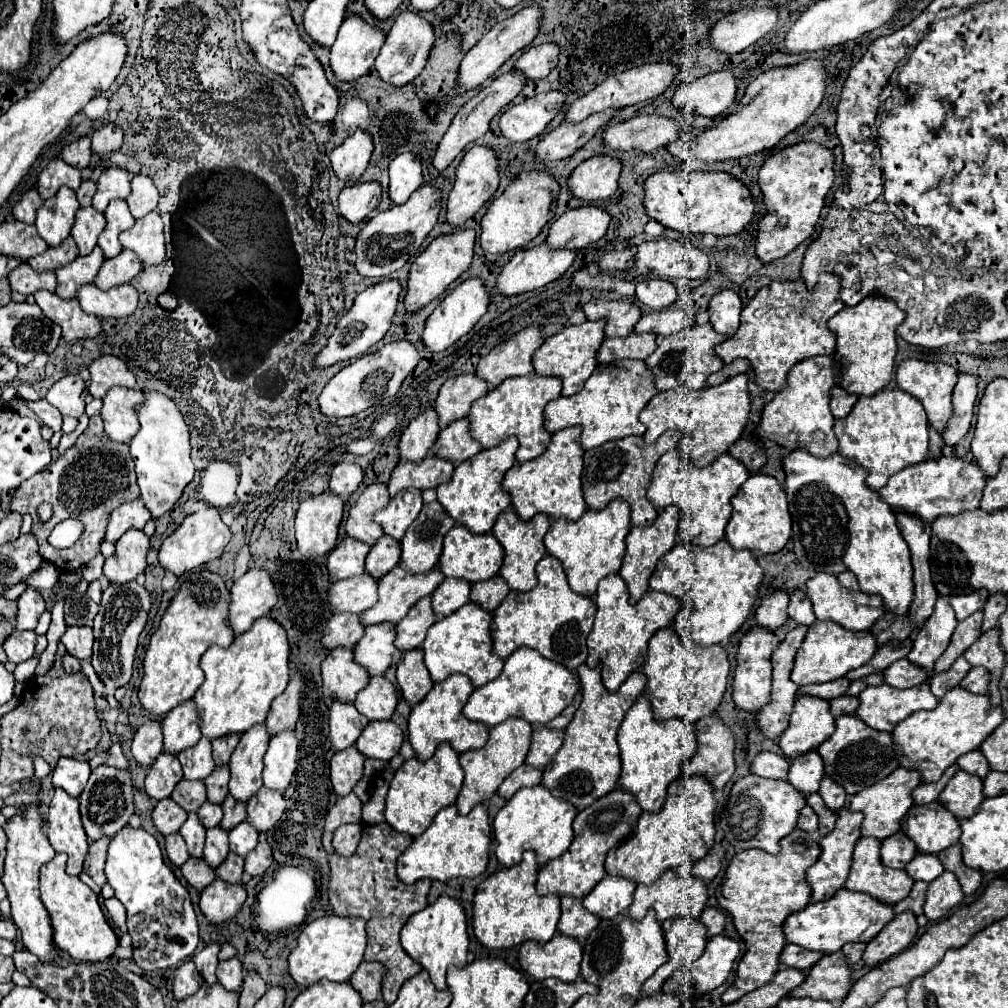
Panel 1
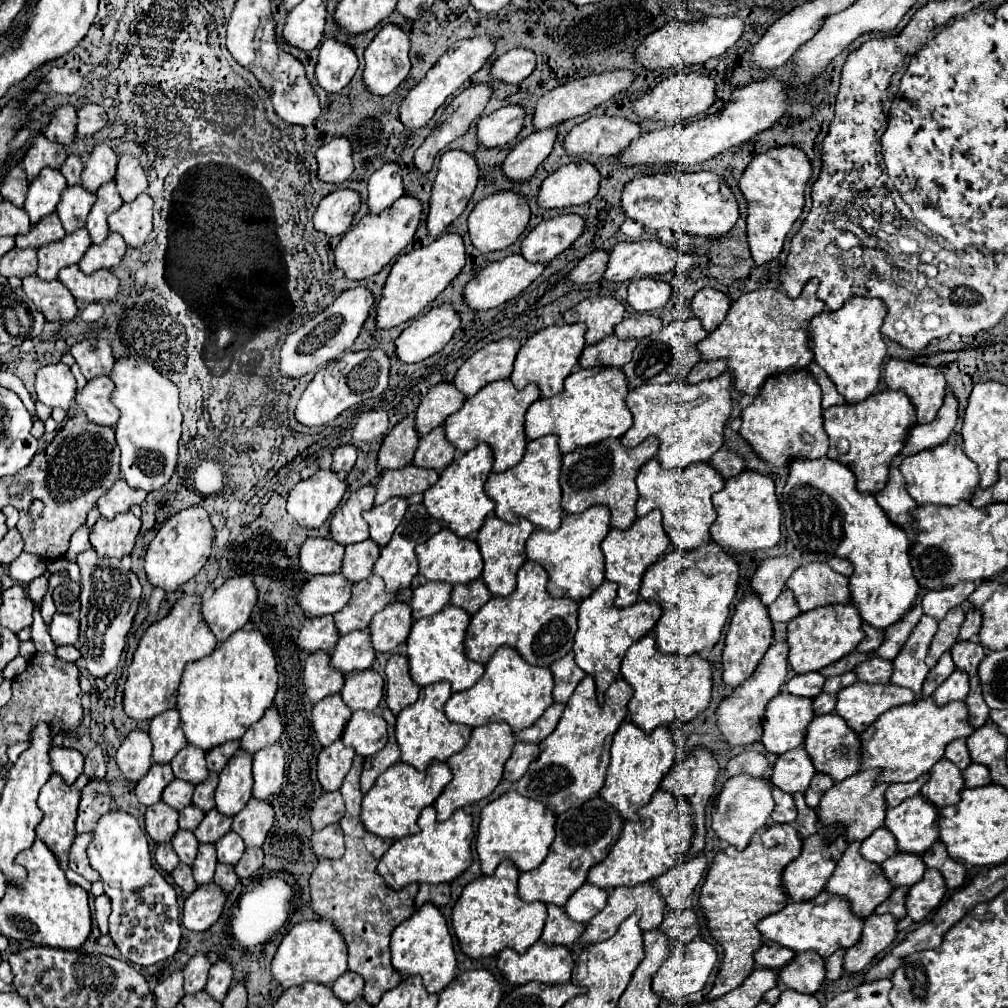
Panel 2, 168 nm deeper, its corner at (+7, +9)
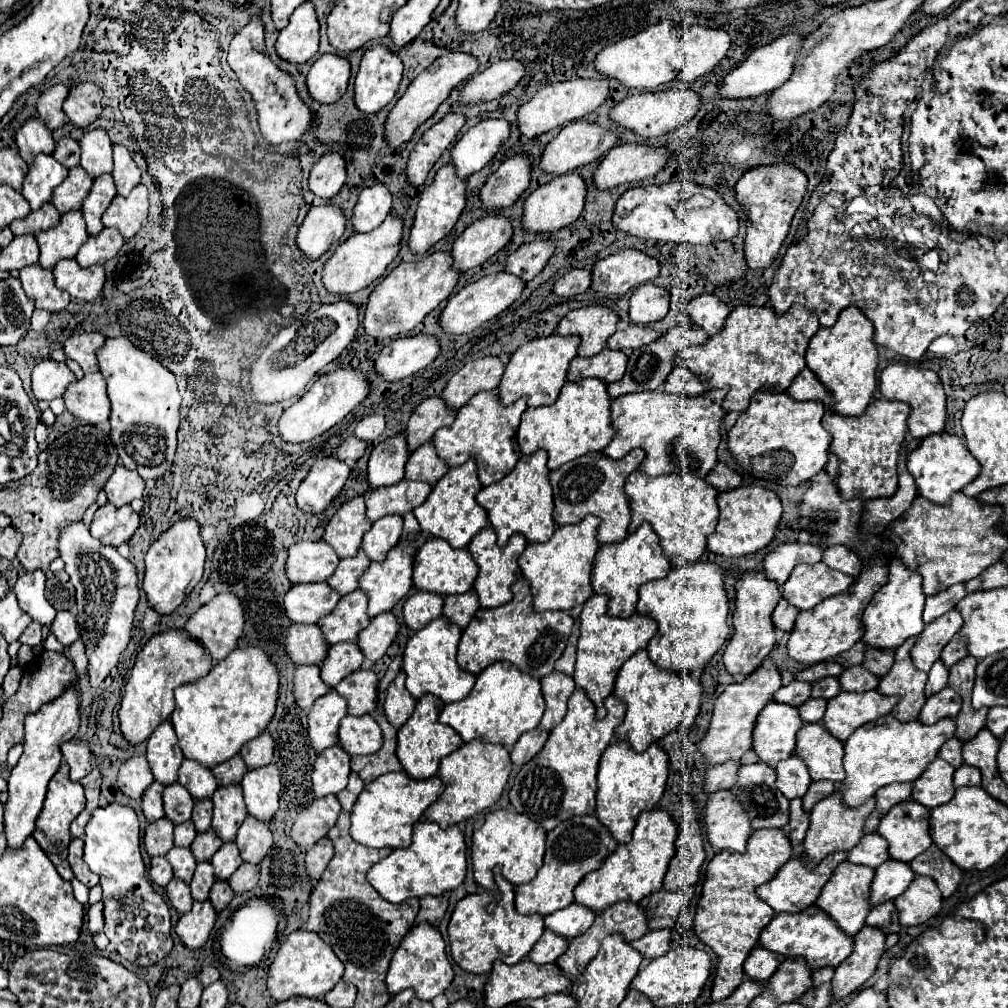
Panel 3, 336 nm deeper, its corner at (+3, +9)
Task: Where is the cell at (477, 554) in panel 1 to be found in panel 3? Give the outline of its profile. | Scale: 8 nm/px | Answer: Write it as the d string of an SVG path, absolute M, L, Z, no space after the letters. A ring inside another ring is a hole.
M432 537L432 539L428 539L420 547L420 551L416 551L412 581L422 591L432 591L432 593L440 593L440 595L466 593L466 591L472 589L476 577L478 577L478 565L470 557L470 553L466 551L466 547L454 549L448 541L438 539L438 537Z

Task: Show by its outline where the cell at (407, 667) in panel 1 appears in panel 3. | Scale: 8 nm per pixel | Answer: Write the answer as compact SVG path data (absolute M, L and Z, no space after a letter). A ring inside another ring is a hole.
M400 669L396 679L390 683L388 695L384 701L386 719L392 723L394 729L400 729L416 709L416 699L408 693L408 689L404 687L404 681L406 681L406 673L404 669Z

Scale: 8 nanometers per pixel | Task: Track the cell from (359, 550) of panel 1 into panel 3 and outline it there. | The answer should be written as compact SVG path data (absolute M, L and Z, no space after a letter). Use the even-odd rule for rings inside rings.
M300 541L290 547L286 573L292 583L326 581L336 571L338 555L326 541Z

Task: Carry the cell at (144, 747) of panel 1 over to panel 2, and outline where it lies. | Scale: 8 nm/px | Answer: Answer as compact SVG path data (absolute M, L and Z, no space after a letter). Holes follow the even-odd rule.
M132 731L120 745L116 753L116 763L124 777L138 783L152 767L152 741L144 731Z

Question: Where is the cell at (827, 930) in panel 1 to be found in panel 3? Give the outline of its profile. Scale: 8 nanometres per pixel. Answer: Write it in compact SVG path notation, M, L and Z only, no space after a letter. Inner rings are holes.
M812 905L800 913L774 915L774 919L760 933L760 945L784 957L804 957L812 969L820 969L826 965L838 967L852 953L854 937L844 933L832 917Z

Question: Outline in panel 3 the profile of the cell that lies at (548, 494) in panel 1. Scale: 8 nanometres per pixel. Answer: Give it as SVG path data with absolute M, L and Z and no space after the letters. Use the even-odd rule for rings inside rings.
M538 449L532 455L524 455L504 479L482 487L482 491L476 495L476 501L488 511L488 519L496 529L500 545L506 545L512 533L522 533L530 543L544 543L552 537L556 529L552 519L554 499L550 485L550 469L546 463L548 453L544 449Z

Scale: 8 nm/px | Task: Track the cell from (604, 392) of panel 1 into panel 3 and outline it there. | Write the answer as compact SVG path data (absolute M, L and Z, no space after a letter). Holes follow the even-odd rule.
M588 377L582 381L568 381L556 403L544 407L528 407L522 415L522 423L516 433L516 441L524 455L534 453L536 449L548 451L548 467L554 471L560 465L588 453L602 451L612 437L616 437L616 429L612 427L612 397L608 395L608 383L596 377Z

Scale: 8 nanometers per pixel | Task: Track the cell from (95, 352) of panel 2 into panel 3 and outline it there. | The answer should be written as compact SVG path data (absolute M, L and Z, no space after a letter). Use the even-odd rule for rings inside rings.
M84 333L68 337L64 343L64 353L68 359L74 359L84 373L96 373L100 371L96 351L106 345L106 337L102 333Z

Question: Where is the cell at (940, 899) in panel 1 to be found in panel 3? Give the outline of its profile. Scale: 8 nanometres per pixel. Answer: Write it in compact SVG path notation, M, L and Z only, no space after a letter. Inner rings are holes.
M916 877L912 885L894 899L902 925L922 925L940 913L942 893L932 877Z

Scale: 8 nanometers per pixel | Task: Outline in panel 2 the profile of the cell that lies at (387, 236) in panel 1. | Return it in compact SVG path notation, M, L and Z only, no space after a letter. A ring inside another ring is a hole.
M402 195L392 207L380 215L366 215L354 225L334 249L334 267L344 273L346 279L360 281L376 275L386 263L390 263L414 237L422 217L422 203L410 195Z

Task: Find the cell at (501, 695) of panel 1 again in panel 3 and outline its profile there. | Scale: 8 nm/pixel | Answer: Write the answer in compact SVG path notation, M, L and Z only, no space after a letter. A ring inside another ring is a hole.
M496 661L476 677L476 685L466 699L448 703L442 709L440 723L456 729L464 741L482 737L488 743L502 743L512 747L522 733L538 727L544 709L546 703L542 697L540 679L534 679L528 673L520 673L520 669L508 661Z

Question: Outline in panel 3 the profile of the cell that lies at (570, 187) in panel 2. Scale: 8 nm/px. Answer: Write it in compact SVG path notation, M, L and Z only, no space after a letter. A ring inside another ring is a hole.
M566 173L566 175L554 177L550 183L538 187L536 191L532 191L528 195L528 199L524 203L522 223L532 233L558 231L558 229L574 223L580 217L580 213L584 209L584 201L586 201L586 181L578 173Z

